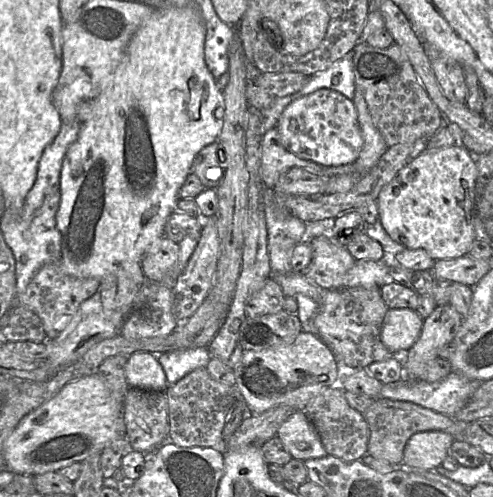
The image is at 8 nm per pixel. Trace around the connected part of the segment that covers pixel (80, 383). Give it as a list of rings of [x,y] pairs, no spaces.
[[[97,372],[83,376],[64,385],[54,396],[21,419],[13,432],[6,439],[3,454],[7,469],[25,475],[36,475],[60,468],[102,452],[119,437],[125,436],[125,423],[122,405],[110,392],[104,380]]]

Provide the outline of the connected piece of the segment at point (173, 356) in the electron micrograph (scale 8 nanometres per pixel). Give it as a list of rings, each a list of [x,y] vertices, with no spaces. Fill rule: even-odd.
[[[206,347],[178,349],[156,355],[162,365],[168,387],[180,381],[191,371],[206,367],[210,353]]]

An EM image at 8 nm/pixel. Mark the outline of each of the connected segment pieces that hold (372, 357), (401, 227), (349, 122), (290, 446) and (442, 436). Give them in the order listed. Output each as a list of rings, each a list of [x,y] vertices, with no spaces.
[[[339,287],[326,289],[314,317],[318,334],[331,349],[337,363],[343,369],[365,368],[378,361],[399,356],[385,347],[381,330],[388,307],[378,287]]]
[[[464,146],[428,149],[403,167],[378,196],[379,220],[388,235],[406,249],[424,249],[434,260],[468,255],[476,239],[472,209],[477,179],[476,156]]]
[[[327,88],[318,89],[291,102],[275,127],[288,151],[325,167],[355,163],[364,144],[353,101]]]
[[[295,410],[280,425],[277,436],[292,458],[305,461],[328,455],[314,424],[301,410]]]
[[[421,431],[407,441],[403,462],[409,466],[431,470],[443,462],[449,453],[453,437],[443,431]]]

